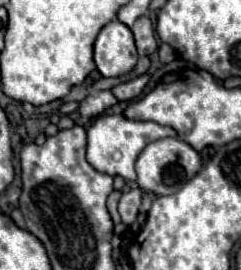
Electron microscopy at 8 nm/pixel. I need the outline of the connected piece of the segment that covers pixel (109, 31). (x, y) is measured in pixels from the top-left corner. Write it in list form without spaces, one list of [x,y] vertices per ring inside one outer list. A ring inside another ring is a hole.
[[[110,21],[98,33],[94,43],[94,63],[104,77],[120,77],[134,69],[138,61],[132,31],[120,23]]]

